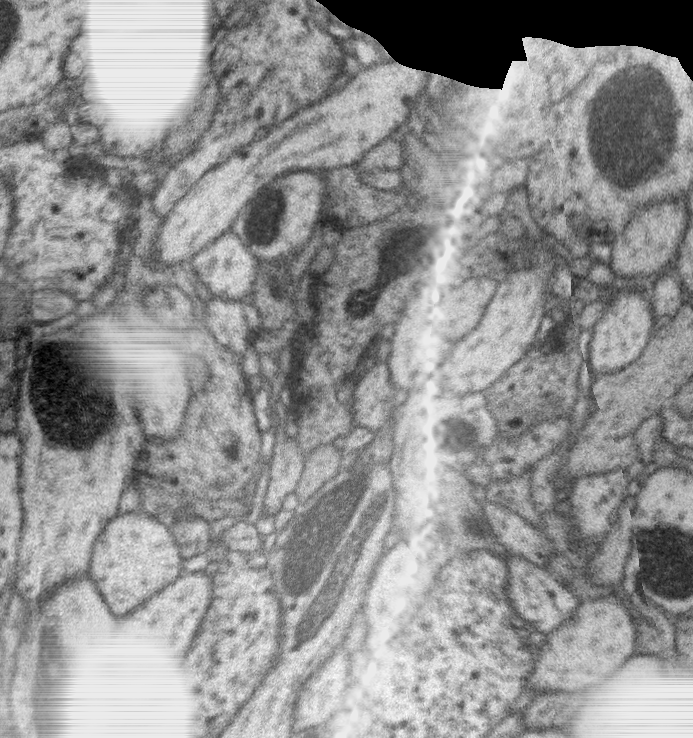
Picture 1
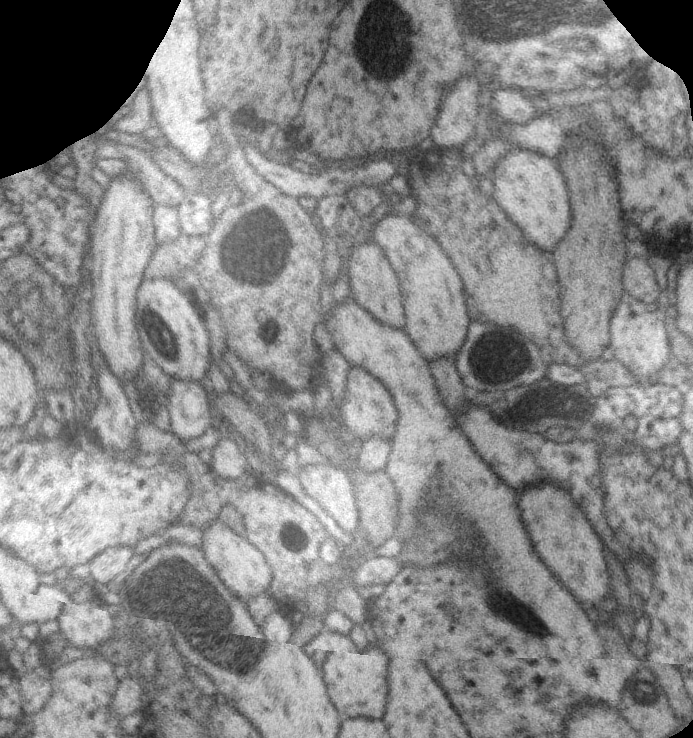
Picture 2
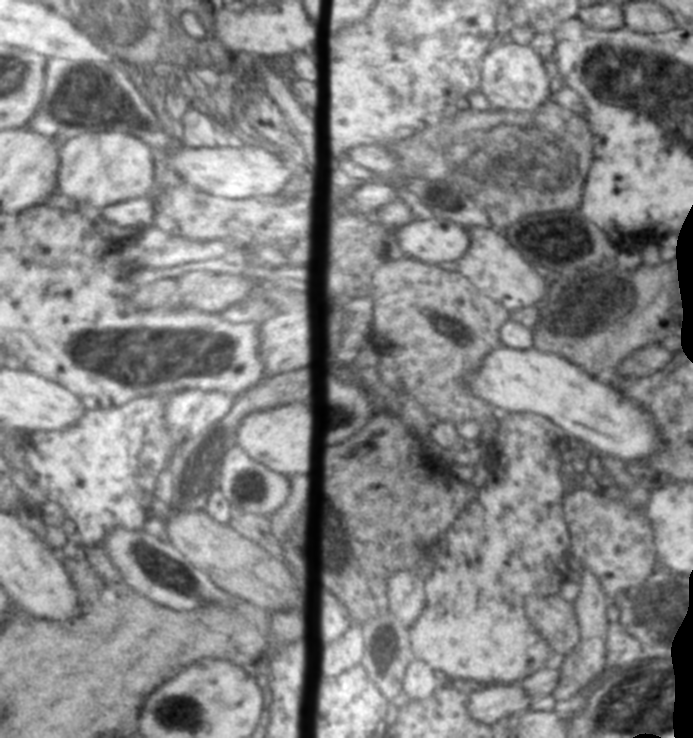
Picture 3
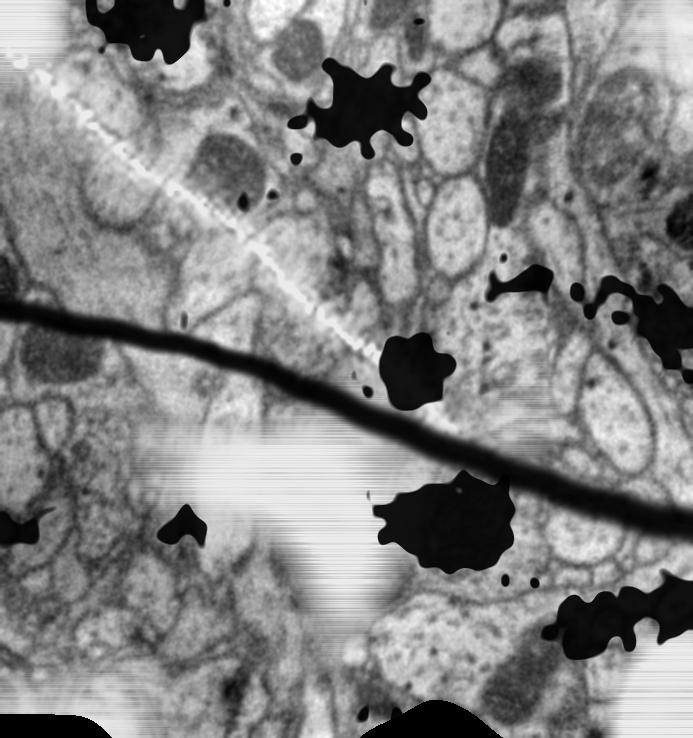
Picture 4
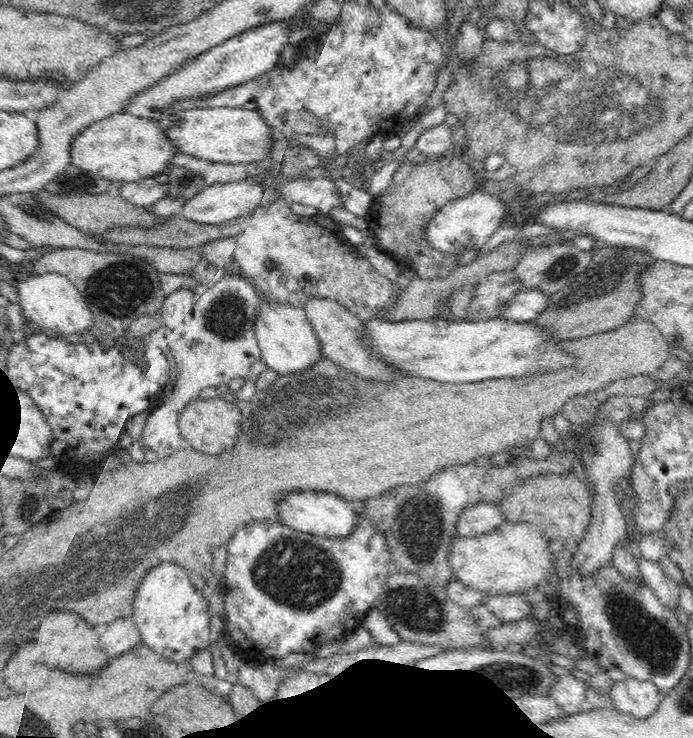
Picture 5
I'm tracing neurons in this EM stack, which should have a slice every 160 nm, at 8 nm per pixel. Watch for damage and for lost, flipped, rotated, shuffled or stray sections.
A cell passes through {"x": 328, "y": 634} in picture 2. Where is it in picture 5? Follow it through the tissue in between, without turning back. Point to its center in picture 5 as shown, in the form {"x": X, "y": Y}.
{"x": 130, "y": 148}

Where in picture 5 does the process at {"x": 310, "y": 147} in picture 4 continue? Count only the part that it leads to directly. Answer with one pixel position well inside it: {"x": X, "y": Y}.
{"x": 177, "y": 310}

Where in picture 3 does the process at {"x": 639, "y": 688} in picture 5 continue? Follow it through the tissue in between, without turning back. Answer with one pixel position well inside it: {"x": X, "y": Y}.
{"x": 542, "y": 733}

